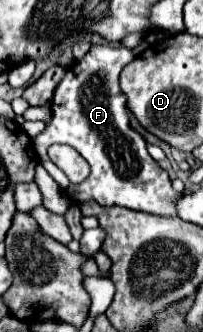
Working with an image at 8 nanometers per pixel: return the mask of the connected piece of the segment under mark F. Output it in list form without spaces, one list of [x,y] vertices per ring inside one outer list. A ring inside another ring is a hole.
[[[93,44],[81,60],[73,62],[57,84],[51,100],[53,118],[47,128],[33,138],[33,144],[45,170],[75,202],[95,200],[101,206],[123,206],[149,214],[175,216],[173,202],[181,194],[171,188],[169,176],[161,176],[163,170],[149,156],[143,136],[131,128],[127,116],[127,98],[119,88],[119,74],[133,58],[133,50],[123,48],[121,44]],[[51,144],[73,146],[91,166],[89,178],[85,178],[81,184],[71,184],[69,178],[61,174],[61,170],[49,160],[47,148]]]

